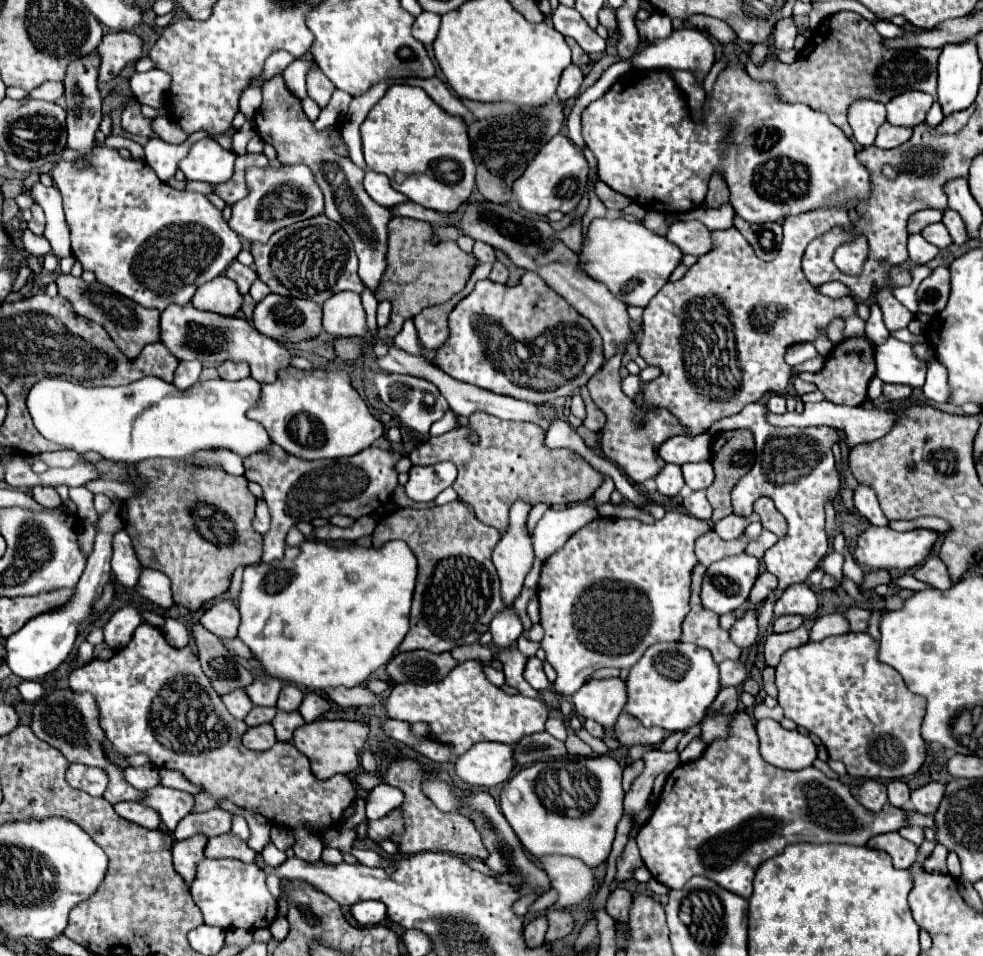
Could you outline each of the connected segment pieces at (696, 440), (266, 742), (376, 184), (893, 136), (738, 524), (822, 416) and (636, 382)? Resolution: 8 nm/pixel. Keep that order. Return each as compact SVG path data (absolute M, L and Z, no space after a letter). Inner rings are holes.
M702 433L696 437L670 437L668 441L664 441L658 449L660 457L666 463L674 463L674 465L684 465L690 461L706 461L710 457L710 435Z
M264 723L264 725L258 725L258 727L250 727L244 733L242 743L248 749L254 749L254 751L266 751L266 749L270 749L276 743L274 727L270 723Z
M368 171L366 173L366 177L364 177L364 189L382 207L392 207L392 203L408 201L406 195L402 195L402 193L398 193L398 191L392 189L390 179L386 175L376 173L376 171Z
M886 121L878 129L878 135L876 135L874 145L880 147L880 149L892 149L892 147L898 147L900 143L904 143L904 139L908 139L910 135L912 135L912 129L896 127L896 125L890 125Z
M754 513L752 517L748 517L748 519L740 519L738 515L728 515L728 517L724 517L722 521L718 521L716 525L714 525L714 531L722 537L722 539L726 539L726 541L732 541L732 539L736 539L736 537L740 537L742 535L742 531L744 531L744 527L750 523L750 521L758 521L760 517Z
M828 401L804 403L804 411L802 413L798 413L798 411L794 411L794 413L782 413L782 415L770 413L770 411L766 413L766 421L772 423L772 425L776 425L776 427L788 427L788 425L794 425L794 427L810 427L810 425L836 427L838 431L846 433L848 447L880 439L894 425L894 419L896 419L894 411L880 411L880 409L874 409L874 407L870 407L870 409L866 409L866 407L846 407L846 405L834 405L834 403L828 403Z
M628 375L626 379L622 379L622 391L624 395L628 395L630 399L636 399L642 391L642 381L638 375Z

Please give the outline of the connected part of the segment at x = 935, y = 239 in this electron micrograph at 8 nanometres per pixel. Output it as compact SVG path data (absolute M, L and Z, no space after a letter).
M930 223L928 227L924 227L922 237L926 241L930 241L932 245L940 247L940 249L942 247L948 247L952 243L952 239L950 239L950 235L948 235L948 231L946 231L946 227L942 223Z

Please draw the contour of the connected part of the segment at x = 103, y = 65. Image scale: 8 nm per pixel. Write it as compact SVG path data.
M110 33L104 35L100 47L98 81L112 81L128 63L142 57L142 39L136 33Z

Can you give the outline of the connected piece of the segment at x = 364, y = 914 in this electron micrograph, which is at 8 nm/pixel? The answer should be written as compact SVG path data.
M364 901L352 905L352 915L362 925L378 925L386 919L386 907L380 901Z

